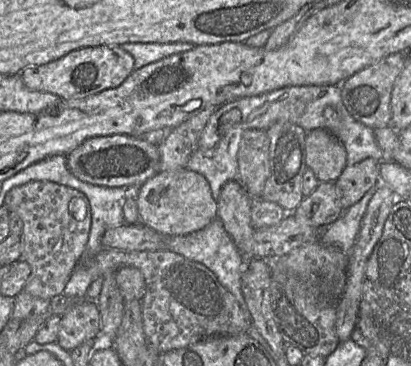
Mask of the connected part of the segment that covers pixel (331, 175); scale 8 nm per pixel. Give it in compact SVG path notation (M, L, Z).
M325 128L307 132L305 160L319 182L335 182L346 167L343 143Z

